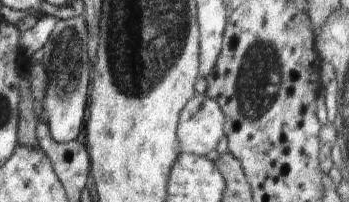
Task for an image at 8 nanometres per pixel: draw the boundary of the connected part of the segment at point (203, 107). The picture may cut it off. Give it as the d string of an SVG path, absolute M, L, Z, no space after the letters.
M195 93L181 110L176 134L181 152L206 156L224 134L219 104L205 94Z

